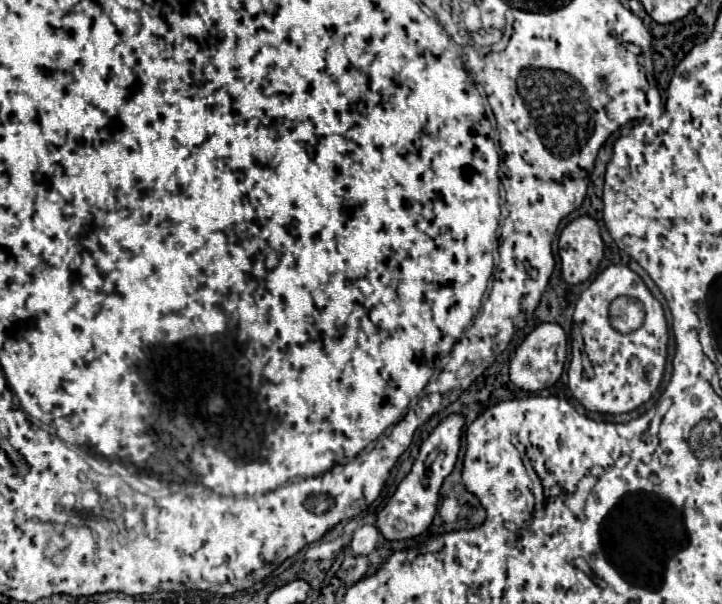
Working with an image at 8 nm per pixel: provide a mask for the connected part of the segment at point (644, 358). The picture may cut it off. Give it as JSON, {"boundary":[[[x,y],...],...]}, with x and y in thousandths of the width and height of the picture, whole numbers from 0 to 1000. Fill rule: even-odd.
{"boundary":[[[843,440],[837,449],[834,449],[832,454],[830,454],[824,460],[824,464],[819,467],[819,470],[816,470],[816,475],[812,480],[807,480],[807,487],[802,490],[802,497],[799,497],[796,507],[796,513],[794,520],[794,543],[791,543],[791,603],[788,603],[788,613],[785,613],[785,636],[788,636],[788,646],[791,646],[791,649],[794,649],[794,656],[796,656],[796,659],[799,659],[802,666],[805,666],[805,672],[807,672],[810,679],[816,679],[816,682],[832,682],[832,685],[866,685],[866,682],[874,682],[874,679],[880,679],[880,675],[885,675],[888,669],[893,669],[893,666],[899,666],[899,662],[904,659],[904,652],[907,652],[907,649],[913,646],[913,639],[916,639],[916,629],[918,629],[918,616],[921,616],[921,599],[924,599],[924,566],[927,566],[927,546],[924,546],[924,530],[921,530],[921,520],[918,520],[918,510],[916,510],[916,503],[910,500],[910,493],[907,493],[907,490],[904,490],[902,483],[899,483],[899,477],[896,477],[896,474],[893,474],[893,467],[888,464],[888,457],[885,457],[885,454],[880,454],[877,447],[871,447],[871,440]],[[874,474],[880,474],[880,487],[874,487],[874,483],[871,483],[871,480],[874,480]],[[871,487],[874,487],[874,490],[880,490],[880,493],[882,493],[885,500],[891,500],[891,510],[893,510],[893,533],[891,533],[891,540],[888,540],[885,546],[880,546],[880,550],[874,550],[874,553],[860,553],[860,550],[855,550],[855,546],[849,546],[849,543],[846,543],[846,536],[843,531],[843,507],[845,502],[849,500],[849,497],[852,497],[852,493],[855,493],[856,490],[871,490]]]}

